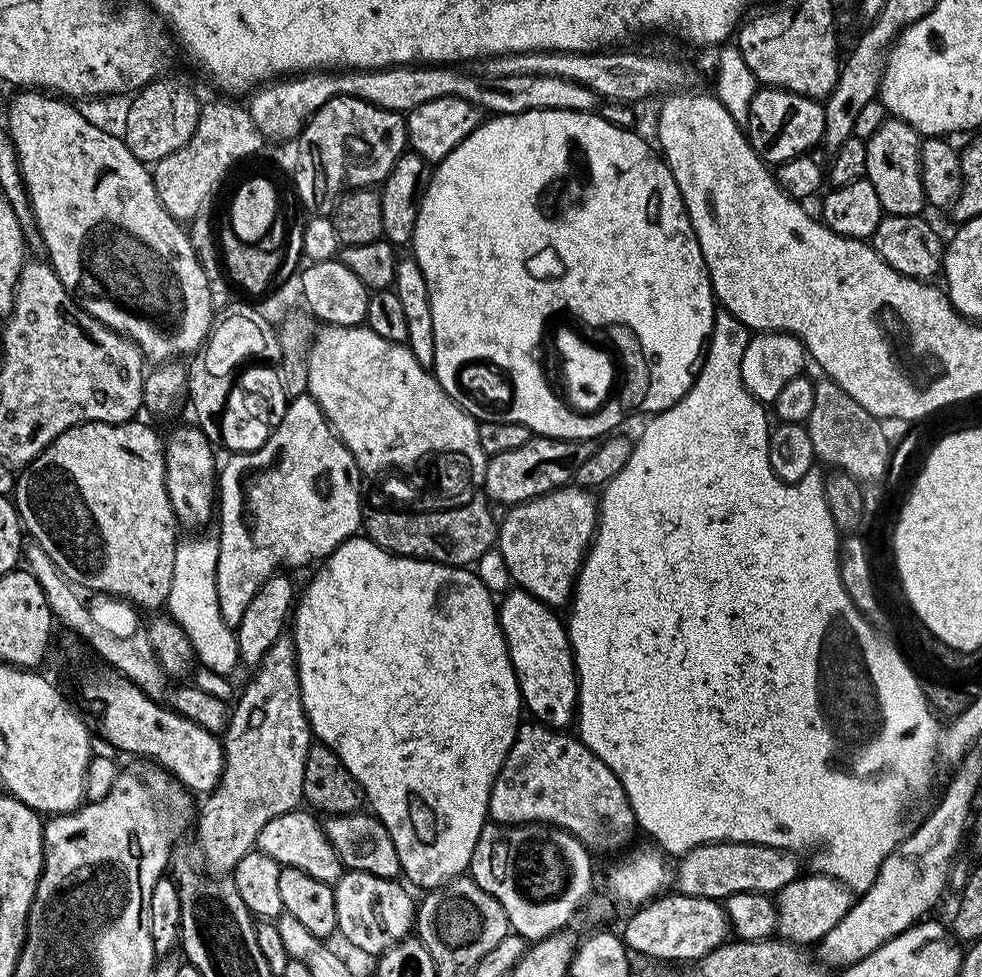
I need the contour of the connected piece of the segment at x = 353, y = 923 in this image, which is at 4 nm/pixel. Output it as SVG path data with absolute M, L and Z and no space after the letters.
M345 871L336 881L334 896L334 914L336 932L344 935L348 944L353 944L360 952L372 958L399 942L409 939L414 928L417 905L412 904L412 896L406 892L399 879L387 880L365 872Z

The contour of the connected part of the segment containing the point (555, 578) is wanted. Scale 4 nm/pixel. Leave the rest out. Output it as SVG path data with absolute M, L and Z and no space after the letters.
M565 486L562 488L555 488L553 492L547 492L541 496L535 496L532 500L526 500L522 504L509 507L508 512L498 524L498 552L500 548L500 556L504 559L504 564L508 567L508 572L512 575L512 580L517 589L529 592L534 598L538 598L544 604L551 606L553 609L560 610L560 607L567 605L571 601L573 591L576 587L576 577L580 575L580 567L584 565L584 558L586 555L586 540L584 544L584 535L589 535L590 524L588 528L588 496L589 493L579 486Z

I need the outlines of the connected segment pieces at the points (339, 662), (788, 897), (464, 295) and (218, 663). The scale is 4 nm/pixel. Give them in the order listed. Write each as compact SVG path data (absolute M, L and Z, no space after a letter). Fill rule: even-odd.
M363 542L340 544L319 565L320 576L312 580L299 593L290 620L290 635L296 645L296 665L300 679L300 692L304 696L304 709L312 726L313 737L336 752L342 766L349 771L366 793L366 804L386 826L394 846L404 862L400 865L403 877L416 880L420 890L441 888L447 880L456 879L472 862L472 848L478 846L480 829L489 823L488 794L496 780L497 771L504 765L512 738L522 723L520 687L512 675L512 663L506 654L504 633L498 630L498 604L488 600L488 588L471 576L464 566L441 566L433 560L394 558L377 544Z
M823 874L811 875L797 876L794 882L782 886L782 890L774 896L777 914L776 932L779 939L797 946L815 945L823 936L830 934L830 930L834 930L834 926L842 922L842 918L854 903L853 893L840 881Z
M532 108L528 112L510 114L509 116L492 114L487 118L481 119L476 129L473 130L461 144L454 146L454 150L450 150L450 154L446 154L446 158L438 161L435 167L433 167L436 168L433 172L431 169L430 175L427 177L422 189L420 205L418 206L418 218L414 222L414 234L410 241L410 249L412 248L411 255L418 262L418 266L422 266L422 278L426 278L426 290L430 298L430 310L432 311L430 331L432 331L433 364L431 364L431 367L434 369L436 381L442 386L442 390L446 390L446 394L450 394L450 398L454 398L454 402L458 402L458 406L462 406L464 412L473 413L477 417L487 418L492 422L499 422L504 426L517 424L520 428L529 428L529 433L537 436L553 436L555 440L596 440L597 438L607 437L613 430L619 429L616 427L620 426L629 416L634 415L635 412L655 414L674 407L675 404L691 390L694 373L701 363L702 353L705 351L706 345L712 335L712 326L716 323L718 301L716 297L712 295L712 280L708 276L708 267L704 264L702 250L698 246L698 238L692 229L688 212L684 209L682 194L678 190L678 182L674 182L674 174L668 168L668 165L664 163L663 155L661 155L653 145L652 149L638 133L639 131L631 128L610 126L610 122L606 122L595 111L571 112L570 110L534 110ZM570 334L572 334L572 338L576 338L580 344L586 346L586 348L580 348L580 350L594 350L594 352L598 352L598 354L602 354L602 356L606 356L606 358L610 360L612 372L606 372L606 374L612 374L610 400L620 408L620 410L614 410L614 416L602 416L602 418L596 418L596 420L580 418L580 416L576 418L576 416L568 414L568 412L560 406L560 402L558 402L558 392L556 392L552 374L556 374L556 370L562 368L560 350L564 350L564 348L562 348L562 344L558 344L558 348L556 348L556 336L558 336L558 338L564 338L564 336L570 338ZM550 360L554 362L554 372L550 372L550 368L548 368L548 362L550 362ZM536 366L546 366L546 386L544 386L544 382L542 382L540 372L538 372ZM512 376L514 376L514 382L516 382L516 412L512 412Z
M196 534L193 540L181 539L176 546L174 558L174 582L170 586L167 615L182 626L195 659L200 660L216 676L228 676L241 663L236 632L222 618L218 610L218 590L216 589L216 567L218 566L218 546L210 535Z

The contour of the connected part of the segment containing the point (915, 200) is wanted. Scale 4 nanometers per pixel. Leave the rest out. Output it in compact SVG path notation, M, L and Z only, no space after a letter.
M888 118L863 145L863 175L870 182L870 186L874 186L875 192L878 193L878 202L889 217L918 216L925 211L924 188L920 184L918 171L921 139L921 135L906 122Z

